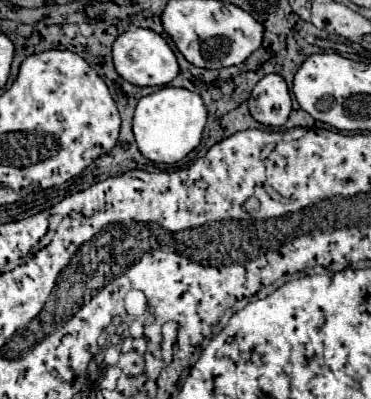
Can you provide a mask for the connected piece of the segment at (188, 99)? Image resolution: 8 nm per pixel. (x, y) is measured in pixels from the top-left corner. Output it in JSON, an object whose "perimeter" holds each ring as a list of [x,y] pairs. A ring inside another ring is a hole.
{"perimeter":[[[166,86],[154,94],[140,98],[134,112],[134,138],[144,158],[162,164],[174,164],[186,158],[200,144],[204,124],[206,106],[200,94],[190,92],[186,88]]]}

